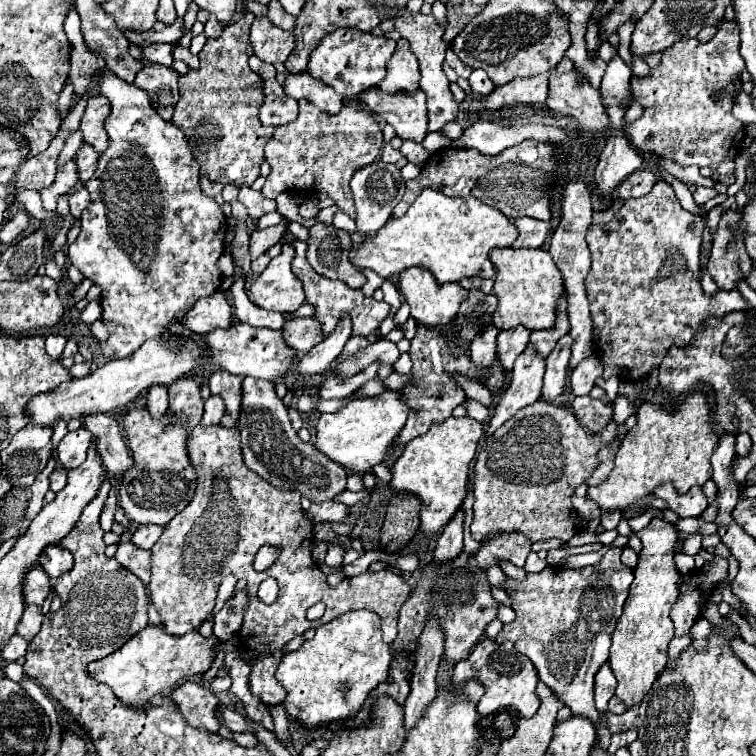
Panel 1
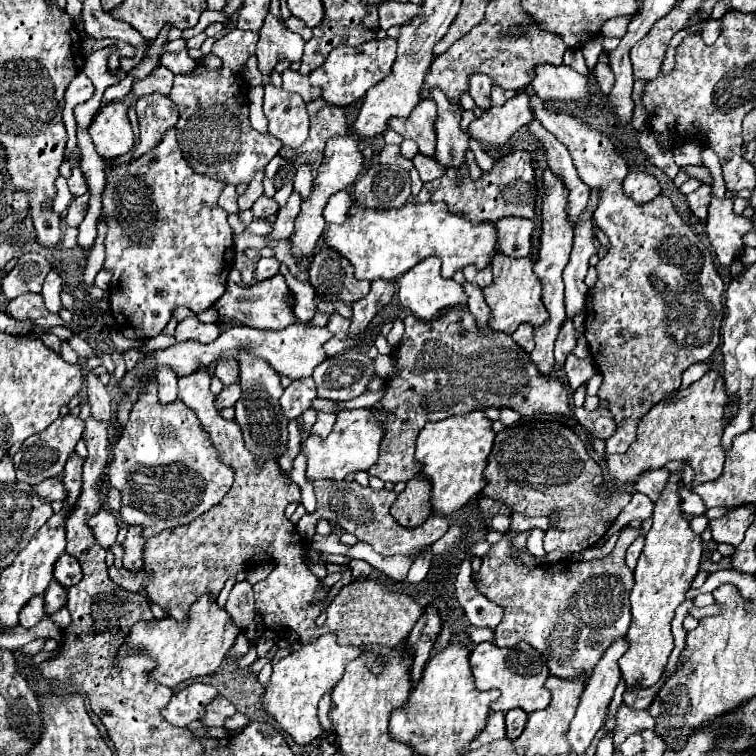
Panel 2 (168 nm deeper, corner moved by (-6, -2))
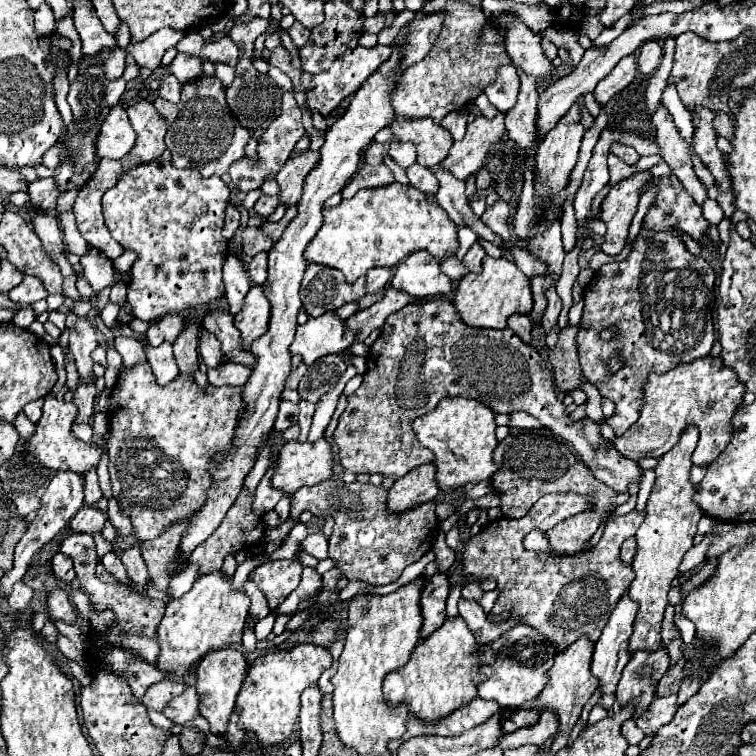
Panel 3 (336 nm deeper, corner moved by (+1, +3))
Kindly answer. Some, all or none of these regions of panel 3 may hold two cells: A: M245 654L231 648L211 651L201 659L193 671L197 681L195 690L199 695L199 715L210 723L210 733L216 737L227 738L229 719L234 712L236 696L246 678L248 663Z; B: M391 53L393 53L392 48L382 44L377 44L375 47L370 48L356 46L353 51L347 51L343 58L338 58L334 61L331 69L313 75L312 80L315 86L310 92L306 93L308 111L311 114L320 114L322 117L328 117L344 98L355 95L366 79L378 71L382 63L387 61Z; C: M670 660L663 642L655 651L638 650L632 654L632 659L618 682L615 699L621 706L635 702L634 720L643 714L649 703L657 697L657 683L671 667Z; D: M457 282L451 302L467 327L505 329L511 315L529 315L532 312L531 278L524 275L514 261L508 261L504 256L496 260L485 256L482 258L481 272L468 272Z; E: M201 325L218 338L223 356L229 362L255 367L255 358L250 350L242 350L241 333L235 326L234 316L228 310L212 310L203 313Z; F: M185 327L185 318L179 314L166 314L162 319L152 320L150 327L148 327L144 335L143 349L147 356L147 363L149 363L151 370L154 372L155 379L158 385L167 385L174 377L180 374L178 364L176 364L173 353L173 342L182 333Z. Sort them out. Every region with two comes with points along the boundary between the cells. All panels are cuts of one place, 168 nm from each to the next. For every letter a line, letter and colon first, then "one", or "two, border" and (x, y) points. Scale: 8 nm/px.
A: one
B: one
C: one
D: one
E: one
F: two, border (144, 342), (152, 346), (156, 346), (164, 341), (172, 343)

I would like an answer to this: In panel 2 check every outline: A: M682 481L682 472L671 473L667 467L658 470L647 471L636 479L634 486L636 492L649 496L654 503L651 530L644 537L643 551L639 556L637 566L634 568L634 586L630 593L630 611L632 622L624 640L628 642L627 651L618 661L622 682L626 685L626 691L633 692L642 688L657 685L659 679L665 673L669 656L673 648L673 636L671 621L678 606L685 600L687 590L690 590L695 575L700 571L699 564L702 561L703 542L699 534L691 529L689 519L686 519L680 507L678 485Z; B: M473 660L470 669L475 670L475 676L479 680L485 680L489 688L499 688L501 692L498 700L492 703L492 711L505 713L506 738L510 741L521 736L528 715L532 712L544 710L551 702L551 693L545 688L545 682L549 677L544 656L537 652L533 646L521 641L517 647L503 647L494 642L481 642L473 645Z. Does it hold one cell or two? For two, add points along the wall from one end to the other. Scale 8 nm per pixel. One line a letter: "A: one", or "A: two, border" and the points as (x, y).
A: two, border (672, 473), (660, 496), (653, 502)
B: two, border (505, 713), (509, 709), (519, 707), (527, 715)

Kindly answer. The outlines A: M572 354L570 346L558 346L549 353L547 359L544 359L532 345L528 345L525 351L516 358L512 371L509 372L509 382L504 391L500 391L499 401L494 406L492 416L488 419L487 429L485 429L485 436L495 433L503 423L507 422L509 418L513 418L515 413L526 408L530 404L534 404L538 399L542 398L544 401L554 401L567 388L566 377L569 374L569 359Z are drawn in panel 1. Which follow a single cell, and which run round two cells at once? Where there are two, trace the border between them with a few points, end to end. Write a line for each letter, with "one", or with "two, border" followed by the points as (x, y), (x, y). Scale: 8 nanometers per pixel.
A: two, border (546, 359), (543, 378), (541, 397)

